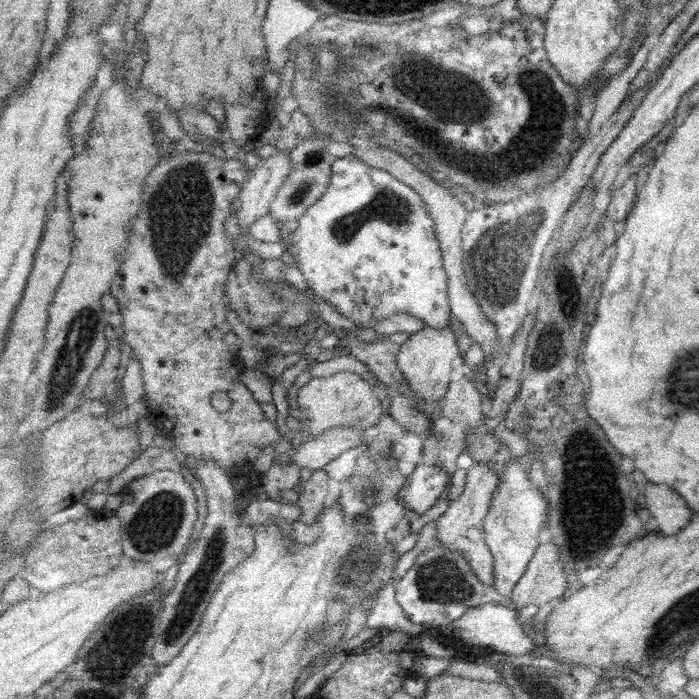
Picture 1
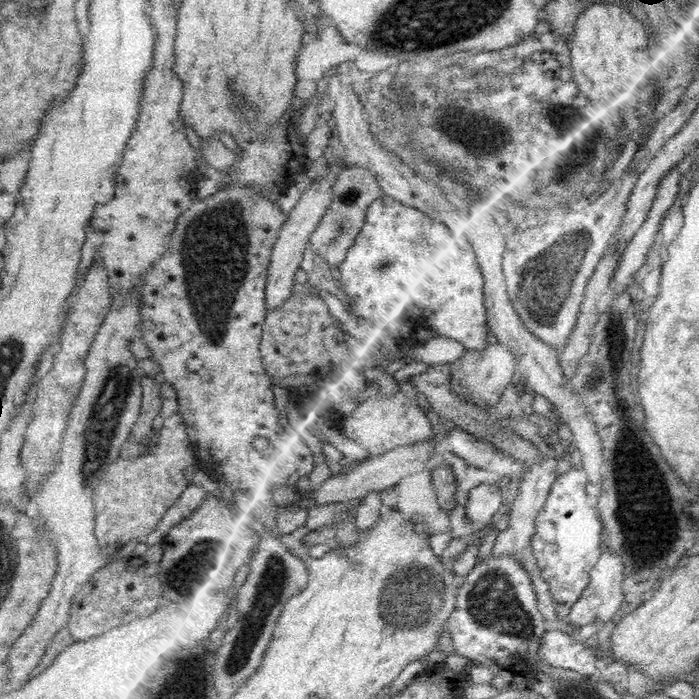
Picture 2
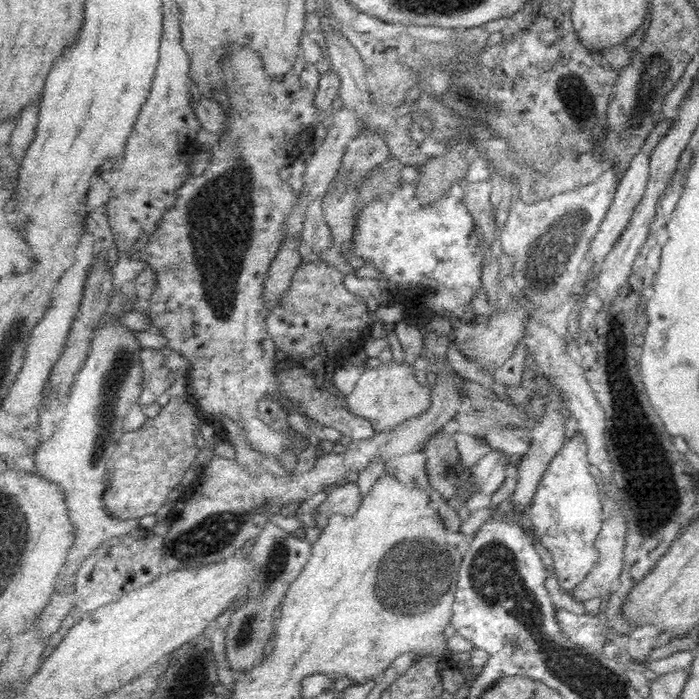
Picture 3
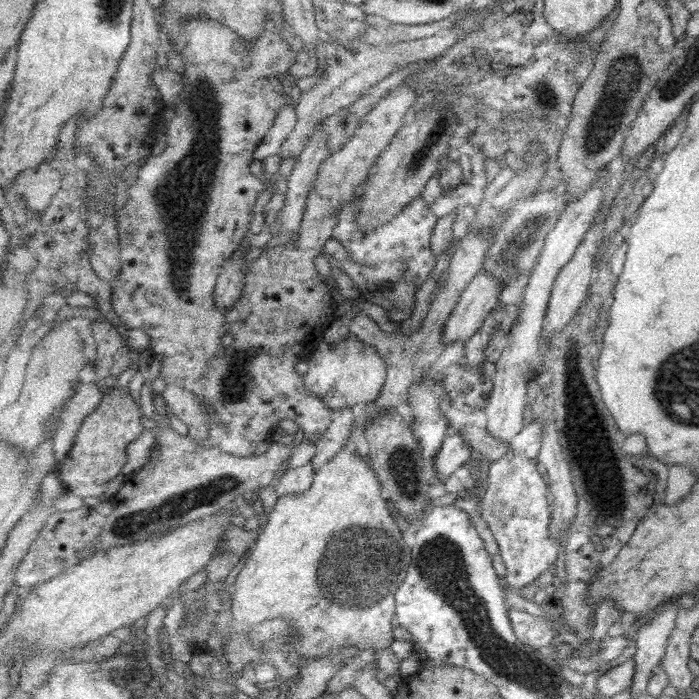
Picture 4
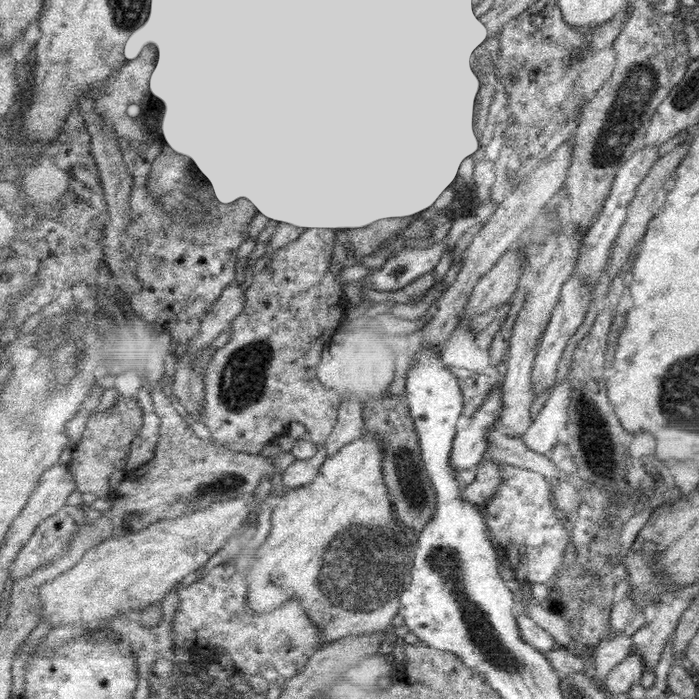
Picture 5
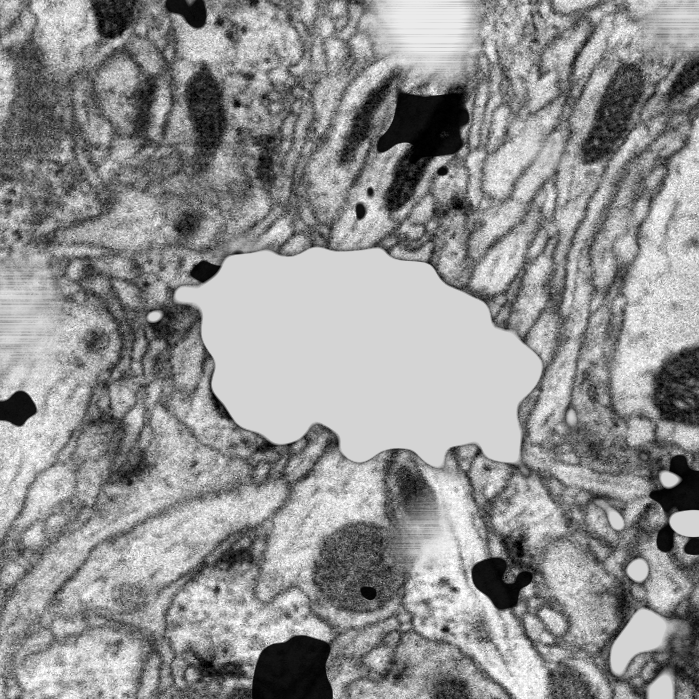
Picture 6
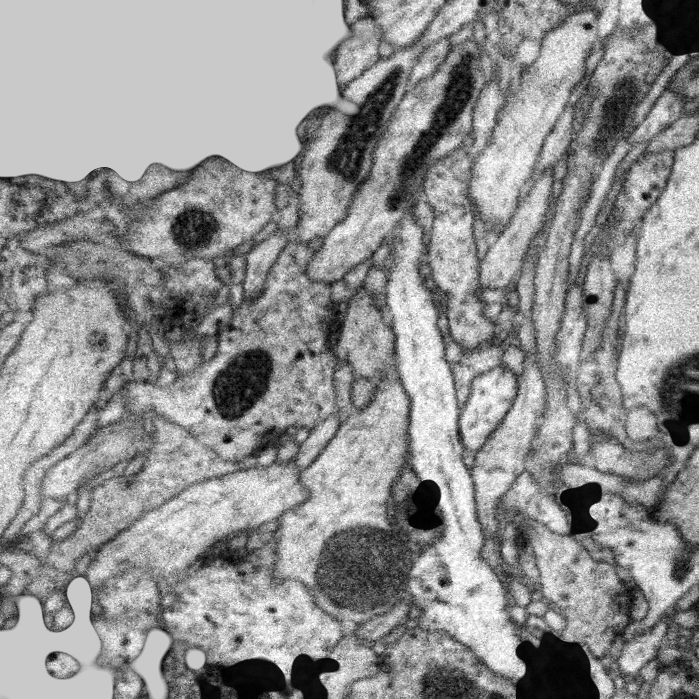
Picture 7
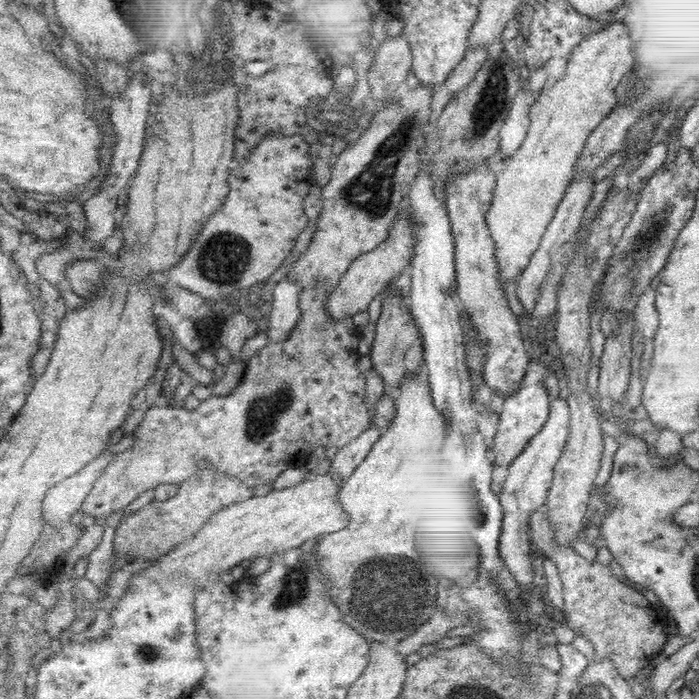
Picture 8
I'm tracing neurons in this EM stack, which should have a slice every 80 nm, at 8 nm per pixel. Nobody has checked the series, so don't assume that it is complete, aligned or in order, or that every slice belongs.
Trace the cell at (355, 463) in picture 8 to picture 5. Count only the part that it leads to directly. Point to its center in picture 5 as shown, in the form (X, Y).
(302, 473)

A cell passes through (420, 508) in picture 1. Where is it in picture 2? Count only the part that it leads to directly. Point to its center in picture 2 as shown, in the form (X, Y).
(485, 503)

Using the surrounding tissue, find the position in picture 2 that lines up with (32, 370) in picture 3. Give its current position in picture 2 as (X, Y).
(25, 395)

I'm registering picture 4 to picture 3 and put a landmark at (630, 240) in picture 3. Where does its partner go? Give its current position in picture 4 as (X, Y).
(590, 241)

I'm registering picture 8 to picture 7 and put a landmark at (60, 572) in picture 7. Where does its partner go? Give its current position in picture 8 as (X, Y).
(87, 599)

